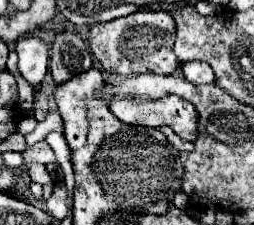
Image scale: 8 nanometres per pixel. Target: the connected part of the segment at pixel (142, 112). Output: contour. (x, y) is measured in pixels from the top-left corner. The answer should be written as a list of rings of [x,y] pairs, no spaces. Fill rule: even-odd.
[[[167,94],[159,100],[137,102],[135,98],[113,98],[109,102],[111,112],[127,124],[141,124],[141,126],[171,126],[183,140],[195,140],[197,134],[197,110],[191,102]]]

